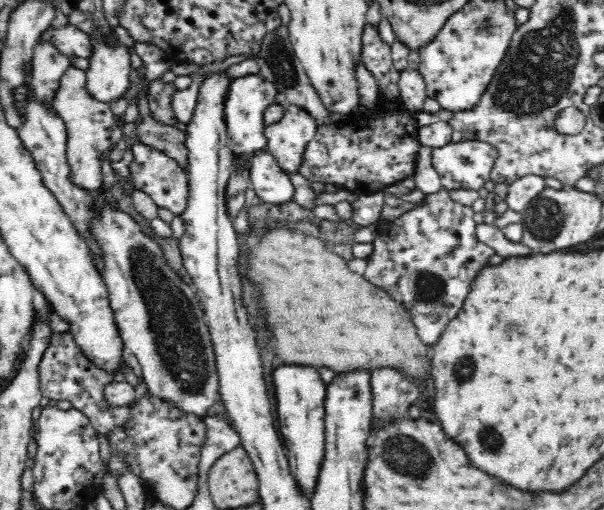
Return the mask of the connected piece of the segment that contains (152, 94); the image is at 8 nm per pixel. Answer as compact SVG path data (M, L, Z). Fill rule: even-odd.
M161 76L148 84L145 97L148 99L150 112L156 124L176 127L180 123L172 106L174 94L178 90L179 87L176 86L175 81L168 82Z

